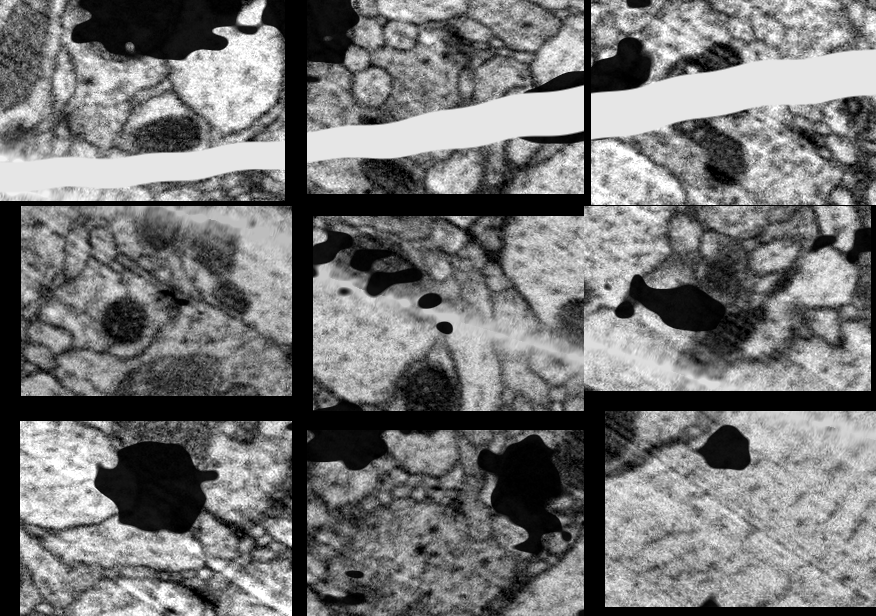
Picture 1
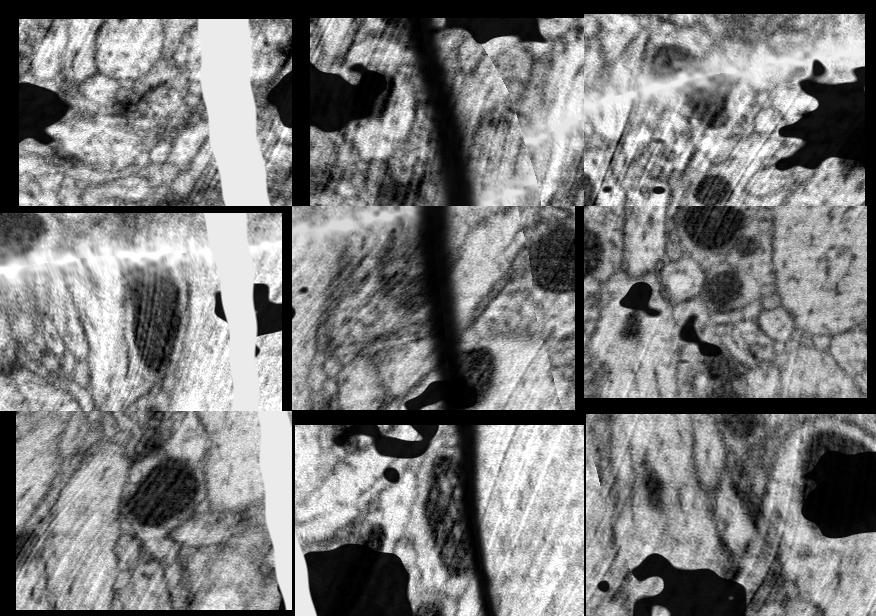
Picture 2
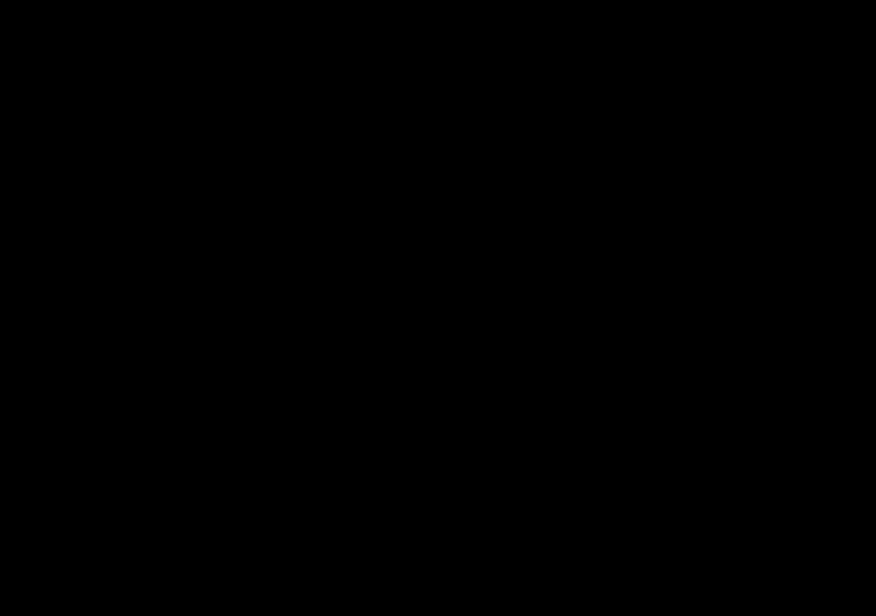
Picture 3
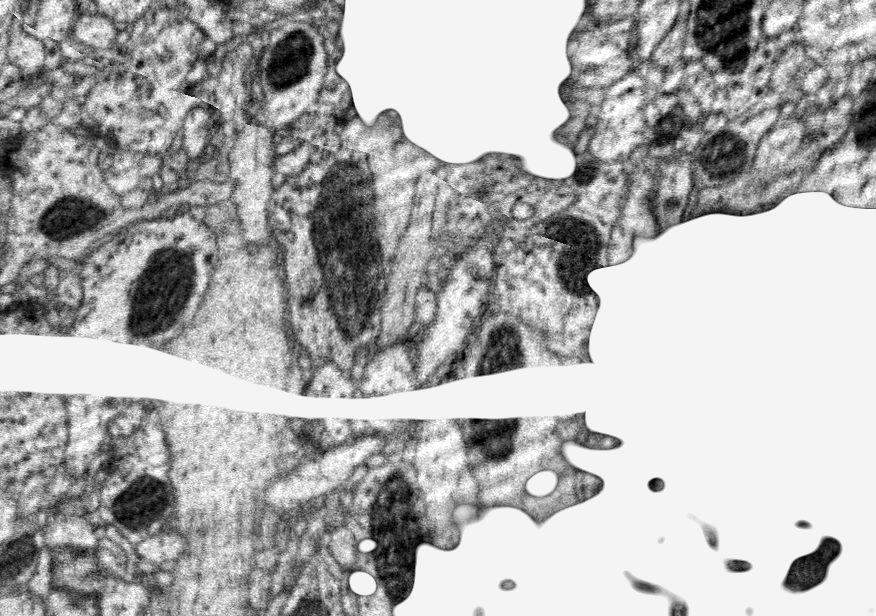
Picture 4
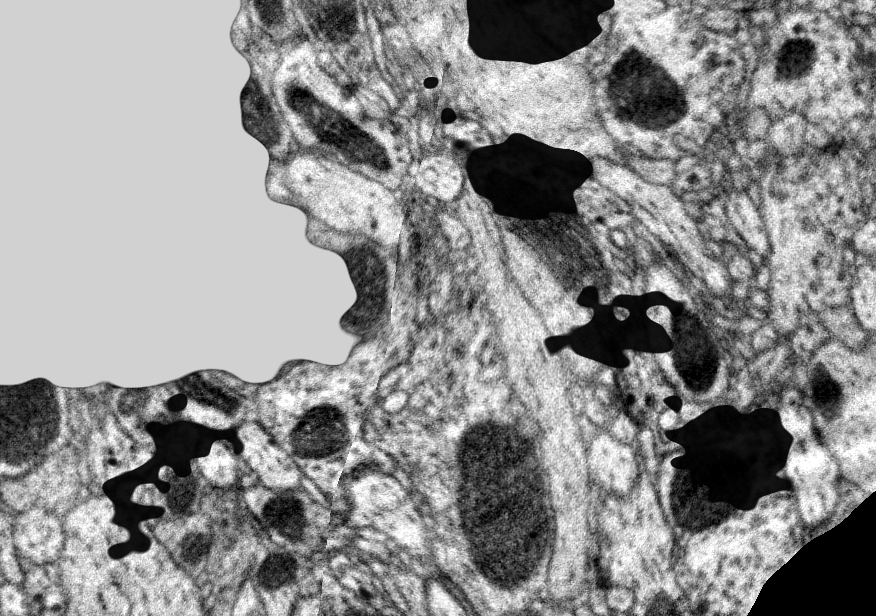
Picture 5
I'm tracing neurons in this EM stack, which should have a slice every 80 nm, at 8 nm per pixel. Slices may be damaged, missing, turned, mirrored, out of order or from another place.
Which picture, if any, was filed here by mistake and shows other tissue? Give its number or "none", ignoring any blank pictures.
1

